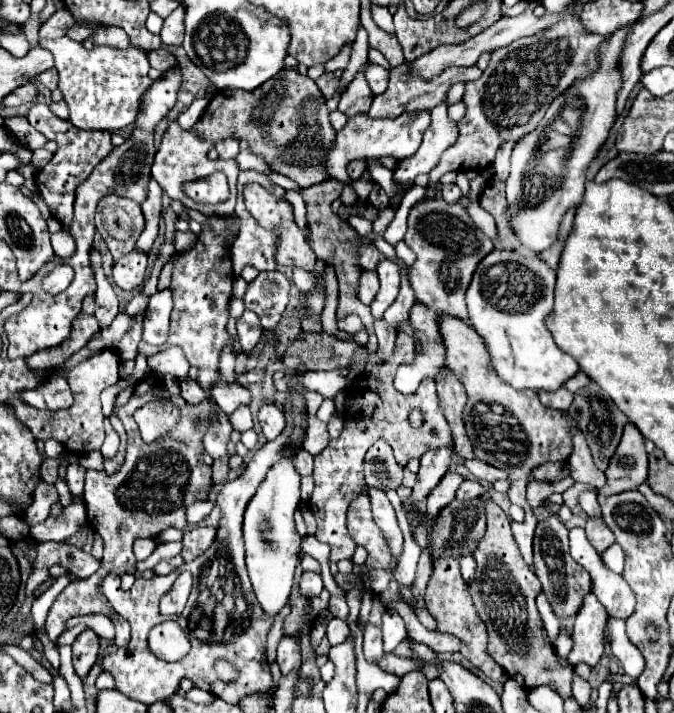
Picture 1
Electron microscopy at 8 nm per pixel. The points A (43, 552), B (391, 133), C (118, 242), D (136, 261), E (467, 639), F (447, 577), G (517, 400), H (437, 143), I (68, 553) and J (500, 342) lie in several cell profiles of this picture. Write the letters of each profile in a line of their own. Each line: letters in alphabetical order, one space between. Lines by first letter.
A I
B
C
D
E F
G
H
J

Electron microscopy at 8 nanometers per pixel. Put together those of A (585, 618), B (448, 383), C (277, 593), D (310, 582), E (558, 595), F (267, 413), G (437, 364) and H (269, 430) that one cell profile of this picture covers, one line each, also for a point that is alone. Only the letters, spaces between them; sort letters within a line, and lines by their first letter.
A
B
C
D
E
F H
G

